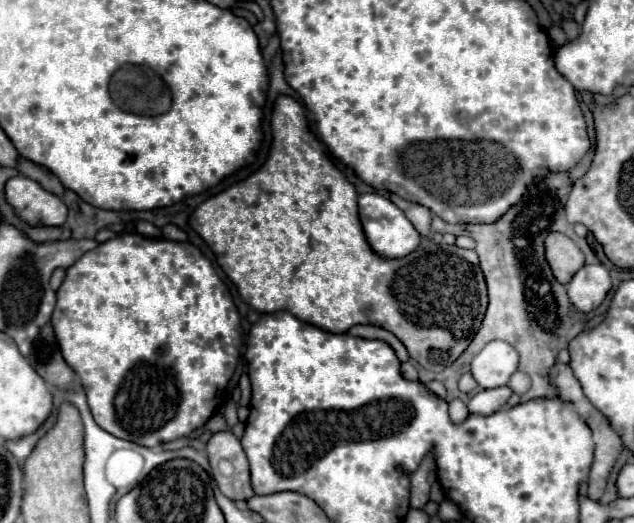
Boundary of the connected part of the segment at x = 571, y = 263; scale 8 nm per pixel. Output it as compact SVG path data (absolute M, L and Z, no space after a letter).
M549 232L545 236L545 260L561 284L567 284L571 276L585 264L583 252L561 232Z

